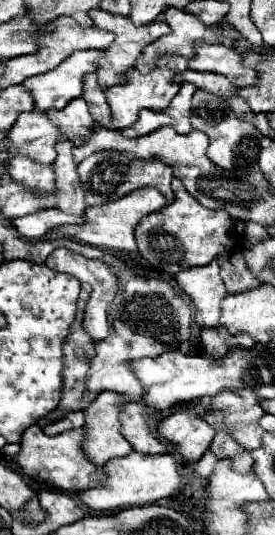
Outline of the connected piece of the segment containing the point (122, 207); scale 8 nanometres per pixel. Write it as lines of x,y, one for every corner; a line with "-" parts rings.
137,189
133,193
129,193
127,197
121,197
113,203
105,203
101,207
87,207
85,211
85,221
81,225
63,225
53,229
51,233
55,235
63,235
63,237
73,237
75,241
93,245
93,247
101,247
101,249
115,249
115,251
137,251
137,243
135,243
135,225
139,223
139,219
143,219
145,215
159,211
165,207
165,197
157,191
157,189

